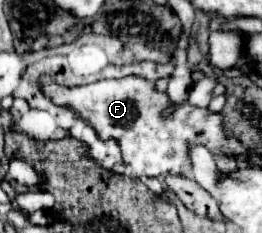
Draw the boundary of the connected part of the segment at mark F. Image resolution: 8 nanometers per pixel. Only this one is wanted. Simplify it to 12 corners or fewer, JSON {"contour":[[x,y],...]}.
{"contour":[[128,76],[44,94],[116,138],[126,172],[184,174],[188,144],[244,148],[222,116]]}

